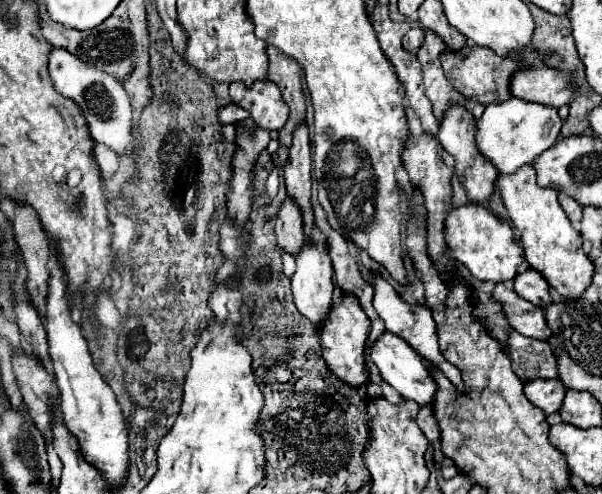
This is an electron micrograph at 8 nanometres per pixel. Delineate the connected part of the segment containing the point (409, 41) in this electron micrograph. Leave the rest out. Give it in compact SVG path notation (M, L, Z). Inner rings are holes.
M410 28L404 34L404 48L410 52L416 52L424 42L424 30L422 28Z

